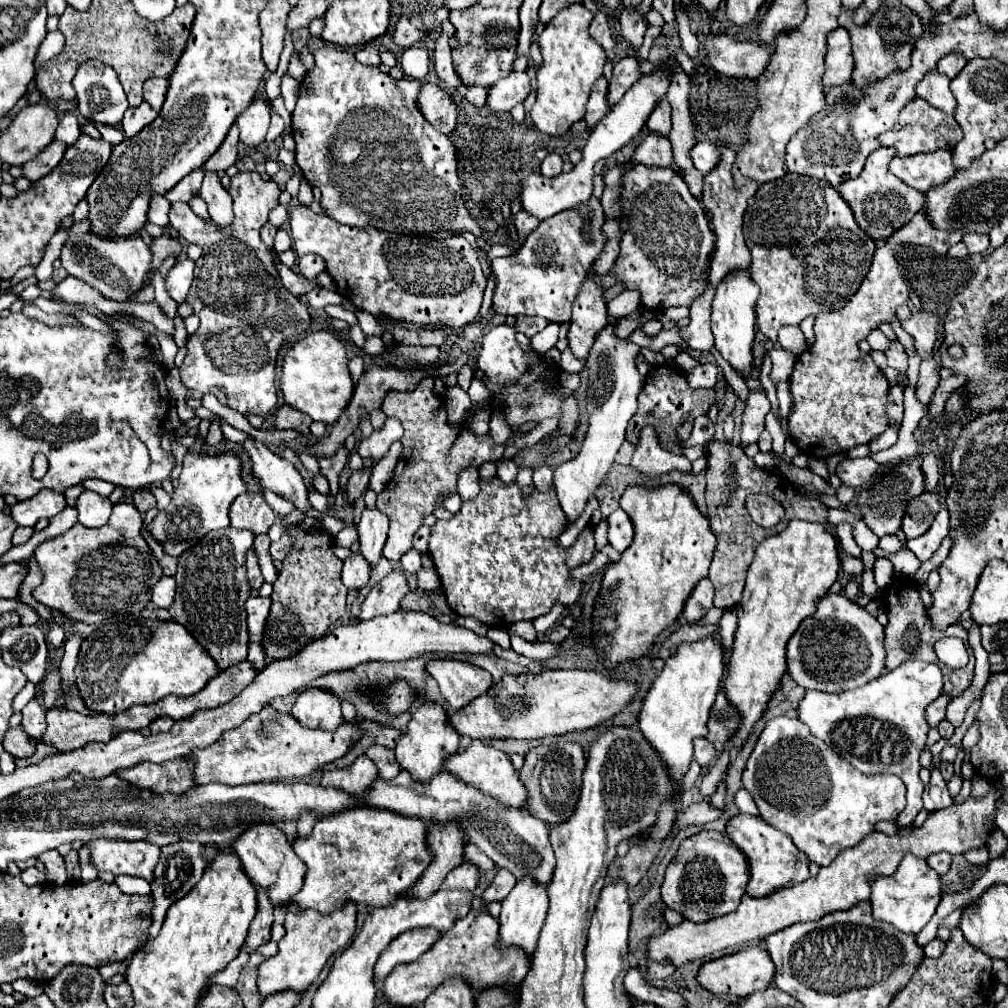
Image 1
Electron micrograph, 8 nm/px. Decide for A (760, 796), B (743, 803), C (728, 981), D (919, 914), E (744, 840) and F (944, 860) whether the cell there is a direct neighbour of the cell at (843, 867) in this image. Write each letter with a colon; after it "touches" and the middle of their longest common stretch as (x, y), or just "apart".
A: touches (847, 848)
B: apart
C: touches (737, 948)
D: touches (894, 872)
E: touches (776, 890)
F: touches (938, 852)

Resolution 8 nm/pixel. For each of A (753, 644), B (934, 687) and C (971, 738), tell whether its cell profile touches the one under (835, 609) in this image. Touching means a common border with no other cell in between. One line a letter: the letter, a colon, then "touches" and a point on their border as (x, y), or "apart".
A: touches (797, 629)
B: touches (847, 689)
C: apart

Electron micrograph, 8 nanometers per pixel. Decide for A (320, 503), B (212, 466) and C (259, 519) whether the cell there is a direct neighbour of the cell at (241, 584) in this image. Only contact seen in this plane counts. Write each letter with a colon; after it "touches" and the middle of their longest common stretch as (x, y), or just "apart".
A: apart
B: touches (201, 538)
C: touches (243, 528)

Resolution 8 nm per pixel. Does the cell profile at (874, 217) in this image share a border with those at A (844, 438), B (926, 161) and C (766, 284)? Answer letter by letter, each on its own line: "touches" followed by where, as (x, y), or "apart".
A: touches (904, 224)
B: touches (902, 180)
C: touches (853, 215)

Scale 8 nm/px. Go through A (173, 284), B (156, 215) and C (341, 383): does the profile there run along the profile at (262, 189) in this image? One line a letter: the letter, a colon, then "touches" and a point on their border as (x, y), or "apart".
A: touches (192, 280)
B: touches (168, 212)
C: touches (277, 392)

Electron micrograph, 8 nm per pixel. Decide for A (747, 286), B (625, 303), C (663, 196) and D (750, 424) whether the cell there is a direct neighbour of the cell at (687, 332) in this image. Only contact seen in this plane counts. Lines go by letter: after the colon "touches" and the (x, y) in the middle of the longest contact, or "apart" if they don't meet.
A: touches (710, 317)
B: apart
C: touches (699, 295)
D: apart

